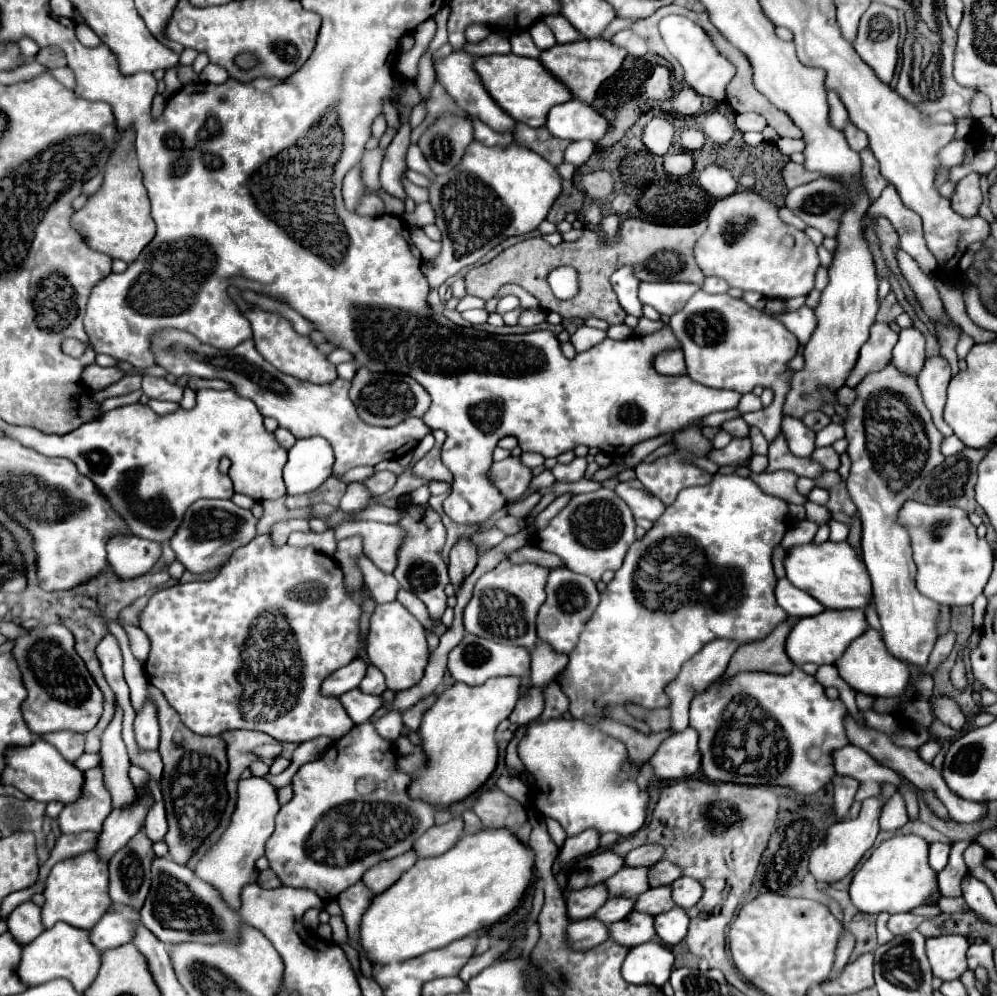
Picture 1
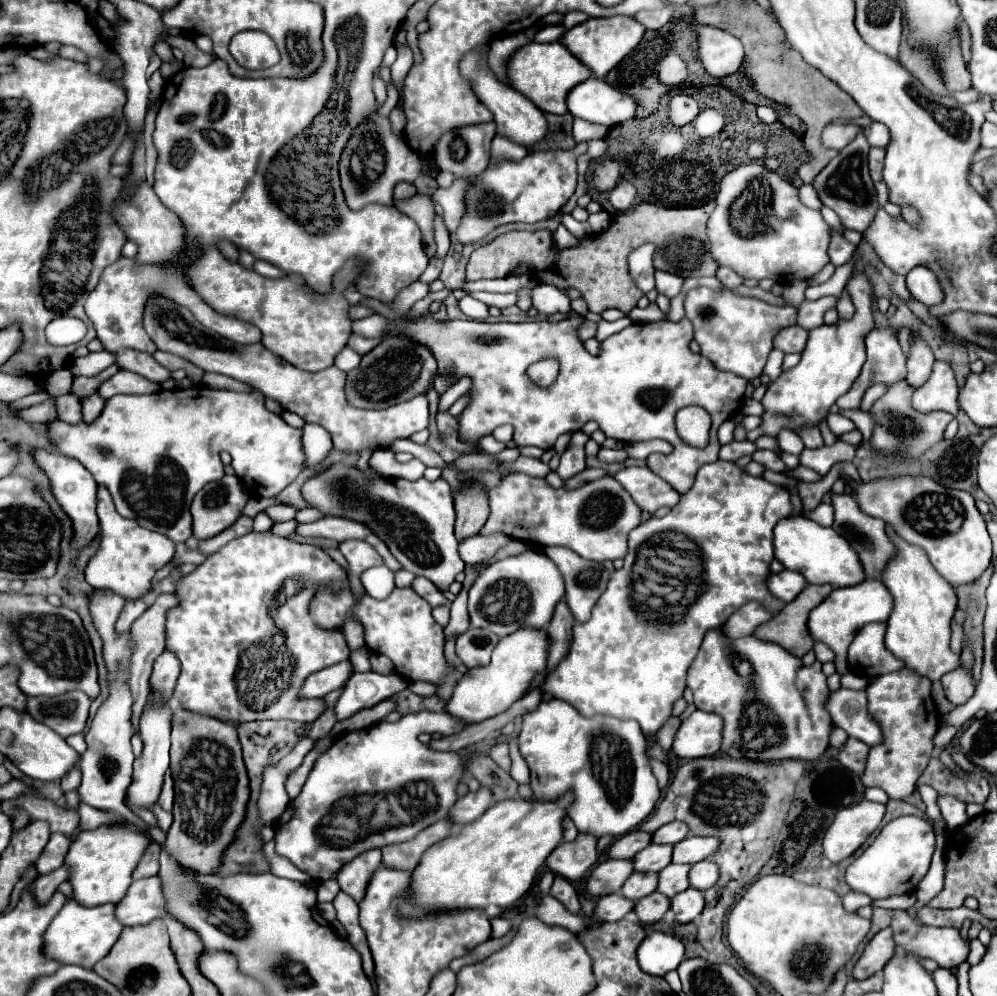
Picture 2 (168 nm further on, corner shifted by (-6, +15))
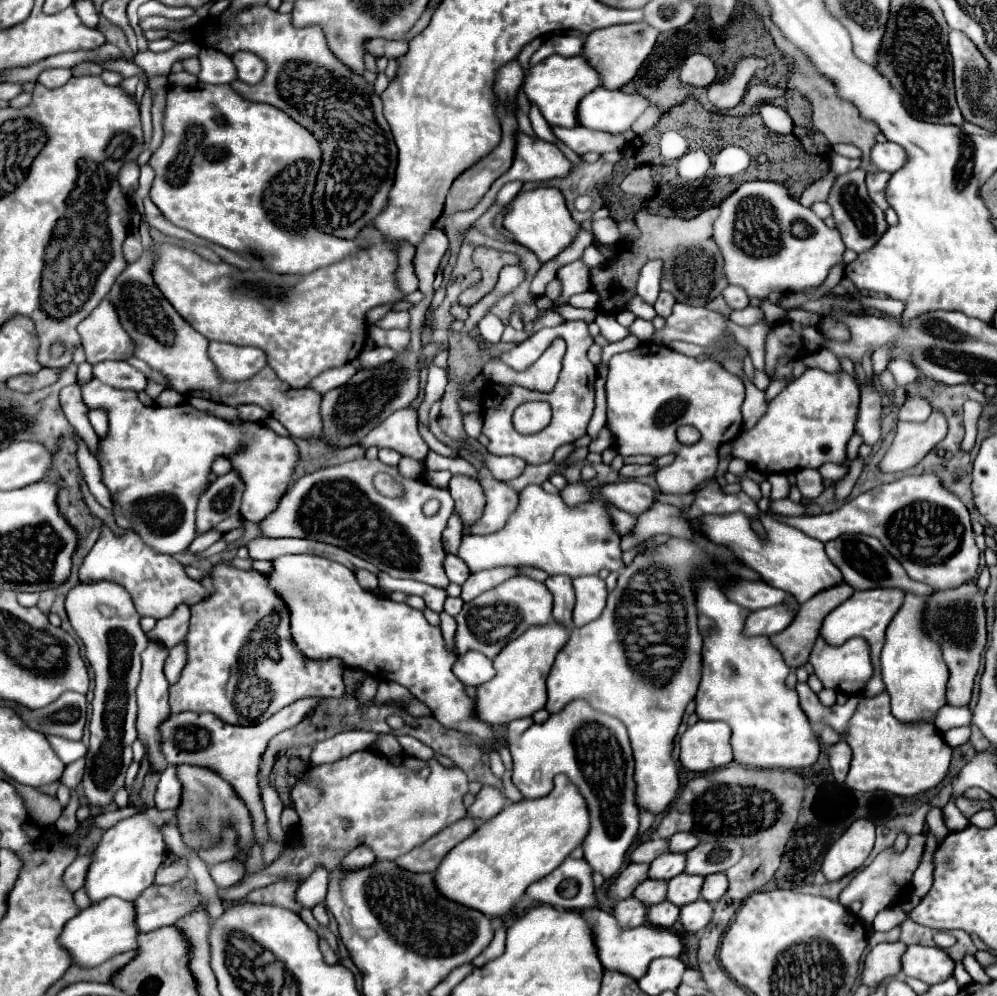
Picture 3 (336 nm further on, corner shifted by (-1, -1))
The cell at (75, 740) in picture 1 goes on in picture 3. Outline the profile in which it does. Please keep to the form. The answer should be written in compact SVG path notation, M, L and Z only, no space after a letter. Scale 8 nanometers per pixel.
M64 692L56 702L40 710L20 710L16 712L24 722L42 734L56 734L70 740L80 740L86 724L86 696L78 692Z

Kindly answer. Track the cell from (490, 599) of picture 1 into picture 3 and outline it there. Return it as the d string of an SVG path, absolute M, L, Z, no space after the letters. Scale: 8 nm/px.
M516 576L504 584L480 594L476 600L464 604L462 612L456 616L456 636L454 652L460 656L468 650L478 650L490 660L512 640L516 640L528 626L546 624L552 620L552 594L542 582L528 576Z

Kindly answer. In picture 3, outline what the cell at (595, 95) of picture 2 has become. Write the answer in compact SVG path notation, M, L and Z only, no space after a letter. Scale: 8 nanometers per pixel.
M600 86L580 102L578 120L586 128L616 134L628 130L648 106L646 96Z

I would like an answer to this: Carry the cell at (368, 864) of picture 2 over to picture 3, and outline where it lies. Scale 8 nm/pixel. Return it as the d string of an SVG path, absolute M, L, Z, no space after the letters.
M360 844L352 852L348 852L348 856L344 856L342 868L346 868L346 870L358 870L358 868L370 866L374 860L376 860L374 852L366 844Z

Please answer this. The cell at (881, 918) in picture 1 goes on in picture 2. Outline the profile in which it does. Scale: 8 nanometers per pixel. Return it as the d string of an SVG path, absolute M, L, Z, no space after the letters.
M893 910L891 918L893 940L921 958L935 960L941 968L957 968L967 960L969 940L957 928L947 926L917 926L905 910Z

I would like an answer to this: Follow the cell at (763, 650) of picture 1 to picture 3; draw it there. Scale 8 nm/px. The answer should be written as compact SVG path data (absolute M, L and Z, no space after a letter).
M846 582L836 584L836 586L832 586L832 588L826 588L826 590L818 592L816 596L812 596L808 602L804 602L804 604L798 608L798 614L796 614L794 622L792 622L788 628L784 628L782 632L778 632L778 634L774 634L774 636L770 638L770 642L782 652L784 662L786 662L792 670L798 668L798 666L804 666L804 664L808 662L810 650L812 650L812 646L814 646L814 642L816 642L816 638L818 638L818 634L820 634L820 628L822 628L822 620L824 620L836 606L840 606L844 600L848 600L848 596L852 596L852 592L854 592L854 588L848 586Z

